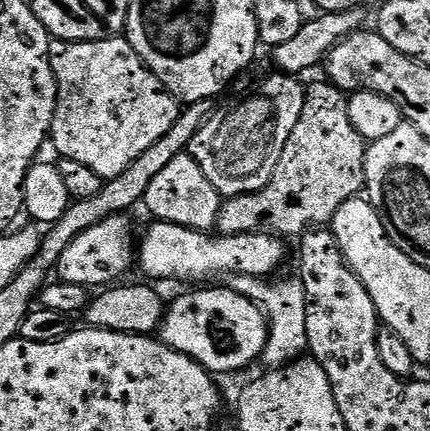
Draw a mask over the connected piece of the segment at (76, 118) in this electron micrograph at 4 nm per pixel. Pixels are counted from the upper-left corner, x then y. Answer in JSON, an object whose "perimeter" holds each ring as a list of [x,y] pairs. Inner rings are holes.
{"perimeter":[[[125,38],[77,42],[54,40],[50,45],[50,65],[58,83],[52,148],[54,144],[59,157],[84,162],[84,166],[96,170],[104,182],[124,174],[124,170],[128,170],[148,146],[160,142],[160,138],[164,138],[178,121],[179,101],[158,81],[156,74],[150,72]]]}

